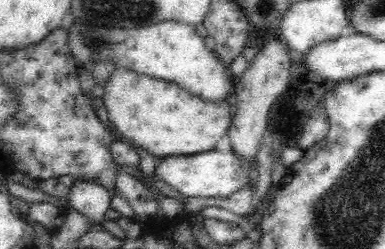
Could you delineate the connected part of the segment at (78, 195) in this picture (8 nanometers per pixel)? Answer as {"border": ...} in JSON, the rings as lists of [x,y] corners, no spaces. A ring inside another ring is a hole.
{"border":[[[76,181],[67,192],[67,208],[77,210],[88,217],[90,227],[101,224],[104,213],[110,208],[113,191],[93,181]]]}

